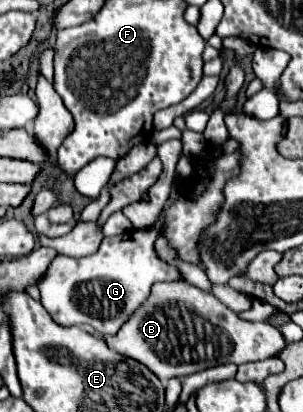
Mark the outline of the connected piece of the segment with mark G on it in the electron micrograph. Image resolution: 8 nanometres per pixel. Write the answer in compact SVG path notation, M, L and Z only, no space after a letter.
M130 231L128 235L104 237L94 255L72 259L56 255L48 267L46 279L40 283L42 305L56 323L62 325L92 325L104 335L114 335L122 323L150 297L150 287L158 281L182 279L180 271L156 255L154 239L158 231Z

